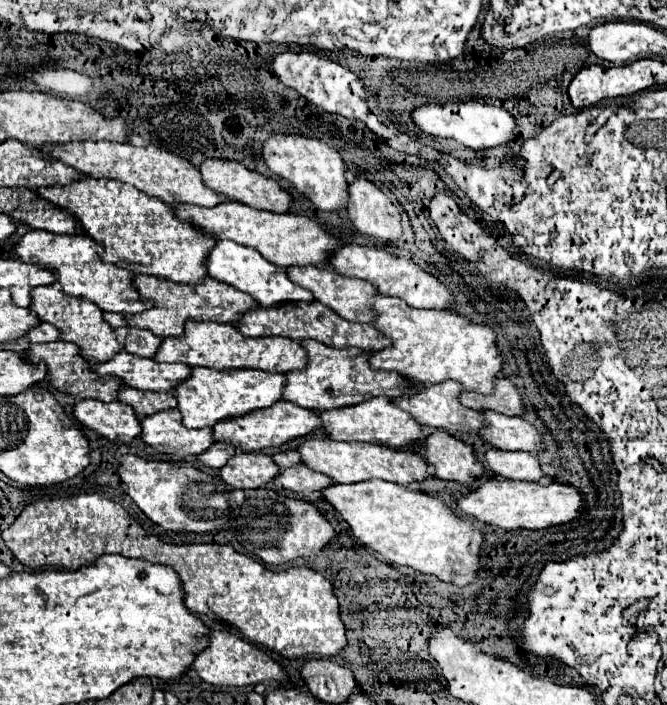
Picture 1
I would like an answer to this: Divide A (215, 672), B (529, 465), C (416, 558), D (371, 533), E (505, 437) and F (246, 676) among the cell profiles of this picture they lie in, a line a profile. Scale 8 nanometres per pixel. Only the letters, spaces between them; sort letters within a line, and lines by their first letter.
A F
B
C D
E

